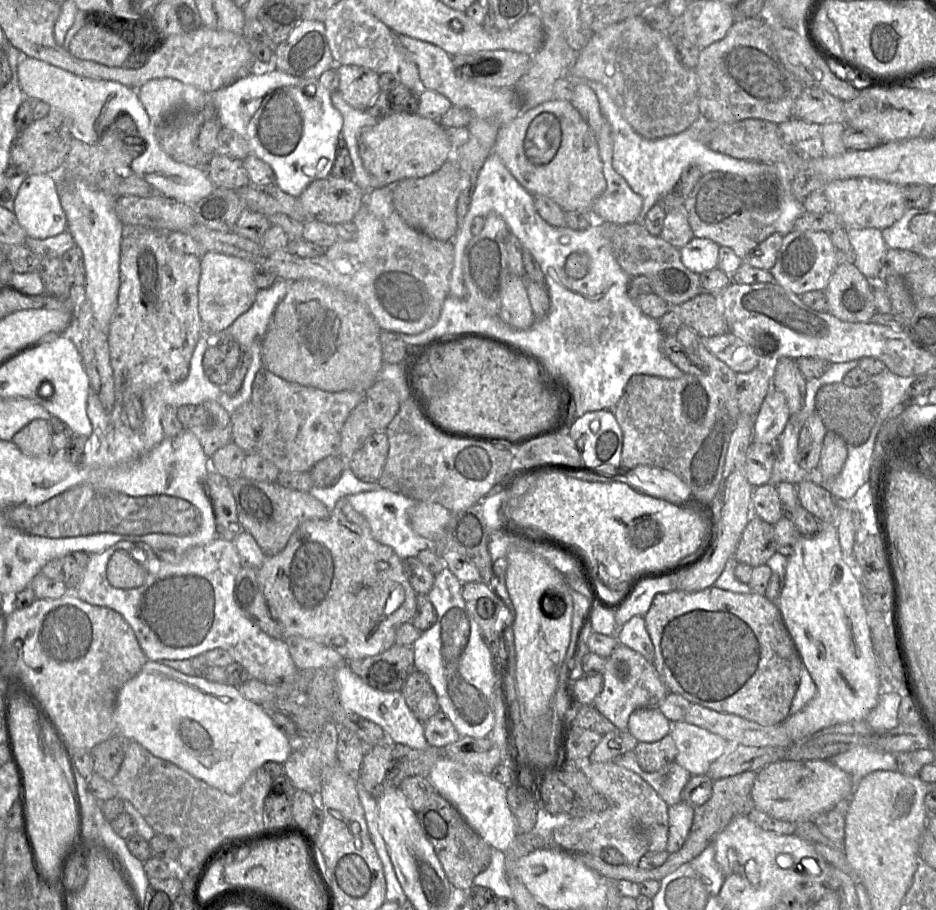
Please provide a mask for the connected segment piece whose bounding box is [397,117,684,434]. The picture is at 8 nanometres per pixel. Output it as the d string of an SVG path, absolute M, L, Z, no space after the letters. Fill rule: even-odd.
M472 117L468 141L458 149L459 161L469 176L469 189L474 189L461 230L452 241L454 249L453 268L450 273L449 295L444 300L438 321L428 330L409 335L397 333L404 342L406 351L411 346L426 342L436 336L461 331L480 331L513 342L522 347L525 355L539 369L550 389L561 402L562 410L553 433L563 433L573 422L586 412L612 410L620 400L631 377L650 375L667 379L680 378L684 373L677 368L662 352L661 342L664 335L660 331L659 321L645 315L635 301L628 296L631 277L618 264L608 237L607 222L596 222L585 230L570 227L556 227L546 222L534 206L533 194L526 190L511 174L502 160L495 154L494 146L501 126L498 123ZM490 213L498 214L507 224L521 244L530 252L539 264L545 286L550 298L550 309L543 318L537 318L528 329L516 330L510 327L499 315L486 312L474 312L467 304L466 287L463 277L464 251L472 239L472 222L475 217L486 217Z

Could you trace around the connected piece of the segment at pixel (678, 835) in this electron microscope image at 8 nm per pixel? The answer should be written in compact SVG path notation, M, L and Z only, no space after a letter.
M686 802L669 806L669 832L666 851L673 854L684 845L694 819L694 808Z

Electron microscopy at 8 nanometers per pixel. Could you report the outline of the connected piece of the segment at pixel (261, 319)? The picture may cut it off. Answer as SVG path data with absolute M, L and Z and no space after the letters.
M278 278L270 287L264 289L258 289L255 301L251 308L244 314L239 316L224 332L210 334L206 336L208 346L217 345L220 337L223 335L229 335L235 339L241 351L244 350L250 354L250 365L245 374L244 381L240 391L234 395L229 396L223 392L218 397L217 402L231 415L237 408L244 403L251 401L252 385L254 378L258 371L263 369L262 358L261 358L261 345L263 338L269 328L273 313L277 305L285 297L289 288L290 282L281 278Z

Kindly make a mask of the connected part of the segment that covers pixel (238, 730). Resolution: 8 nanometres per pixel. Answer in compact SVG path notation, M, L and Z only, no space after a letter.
M147 661L139 673L121 687L117 694L114 720L116 723L115 735L119 735L126 741L135 741L139 743L154 756L178 766L193 777L202 780L208 785L227 794L235 794L249 775L266 762L284 764L294 751L292 740L275 725L264 708L246 699L238 691L238 688L227 684L210 682L201 676L189 676L154 661Z

